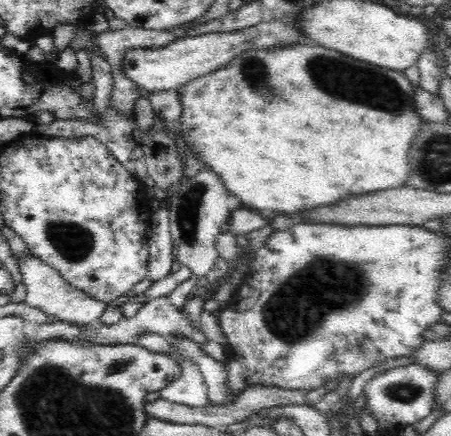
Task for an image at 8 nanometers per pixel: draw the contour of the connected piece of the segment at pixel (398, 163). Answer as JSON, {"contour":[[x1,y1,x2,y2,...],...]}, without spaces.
{"contour":[[300,41,288,47,276,45,270,49,250,49,234,57,226,67,220,67,218,71,212,71,208,75,200,75,198,79,192,79,177,89,182,115,176,126,182,129,184,142,194,150,199,161,206,164,206,169,212,169,213,173,220,175,220,180,224,180,228,192,240,198,245,207,265,214,296,217,315,208,334,206,339,200,348,200,353,196,406,186,408,175,412,174,412,159,409,157,411,148,417,141,417,136,421,132,420,123,423,121,414,104,414,87,408,80,406,72,378,67,313,43]]}

